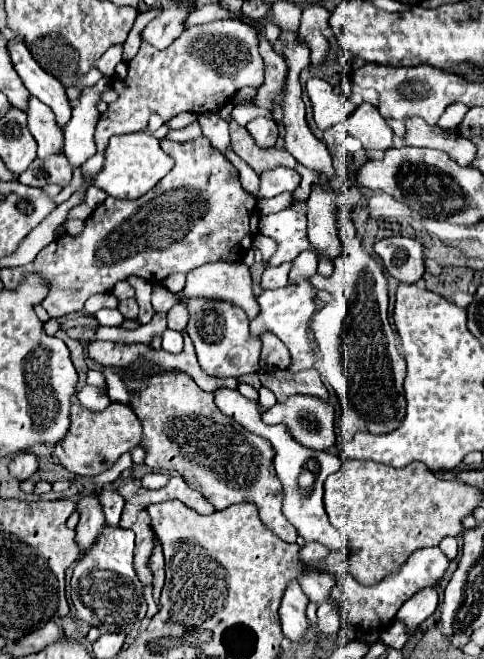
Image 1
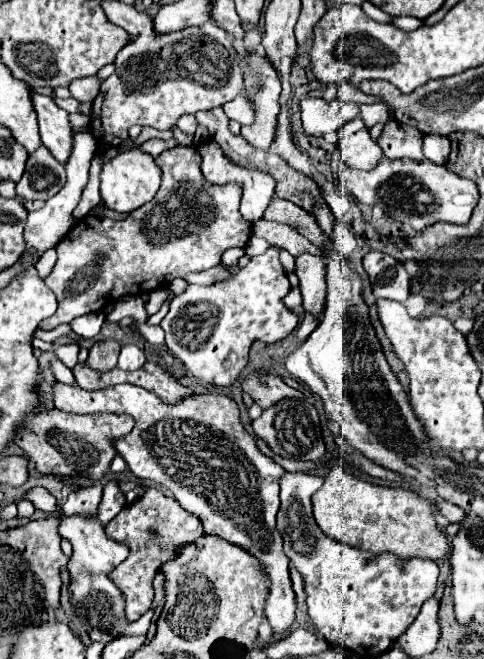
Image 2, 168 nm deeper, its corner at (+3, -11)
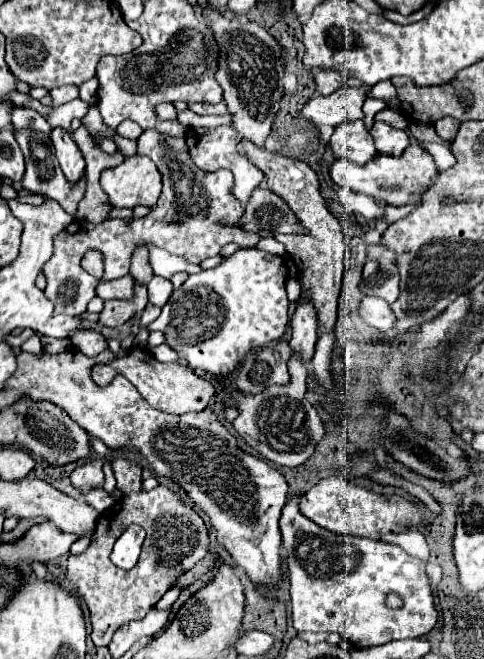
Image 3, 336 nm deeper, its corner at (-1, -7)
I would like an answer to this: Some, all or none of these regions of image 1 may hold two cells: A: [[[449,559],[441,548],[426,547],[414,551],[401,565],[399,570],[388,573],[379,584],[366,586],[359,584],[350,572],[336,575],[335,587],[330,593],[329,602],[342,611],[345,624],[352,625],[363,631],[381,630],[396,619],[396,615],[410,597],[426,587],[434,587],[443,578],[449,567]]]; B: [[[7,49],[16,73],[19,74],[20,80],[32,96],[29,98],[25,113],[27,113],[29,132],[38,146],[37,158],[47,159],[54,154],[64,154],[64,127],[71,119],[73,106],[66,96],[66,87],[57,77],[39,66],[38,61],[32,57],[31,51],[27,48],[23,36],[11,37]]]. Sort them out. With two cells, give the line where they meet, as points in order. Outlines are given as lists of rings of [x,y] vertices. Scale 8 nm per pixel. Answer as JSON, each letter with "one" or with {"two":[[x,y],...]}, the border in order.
{"A":"one","B":{"two":[[32,97],[38,97],[51,110],[55,121],[63,128]]}}

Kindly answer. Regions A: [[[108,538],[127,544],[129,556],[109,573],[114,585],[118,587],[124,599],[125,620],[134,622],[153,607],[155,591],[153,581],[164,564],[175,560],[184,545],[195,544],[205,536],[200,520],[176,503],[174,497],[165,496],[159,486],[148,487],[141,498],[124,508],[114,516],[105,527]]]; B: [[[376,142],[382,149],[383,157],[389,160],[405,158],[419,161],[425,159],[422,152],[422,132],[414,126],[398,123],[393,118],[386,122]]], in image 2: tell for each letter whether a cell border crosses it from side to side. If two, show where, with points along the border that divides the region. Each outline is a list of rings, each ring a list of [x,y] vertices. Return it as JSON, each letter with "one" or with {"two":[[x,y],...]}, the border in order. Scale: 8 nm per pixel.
{"A":"one","B":"one"}

